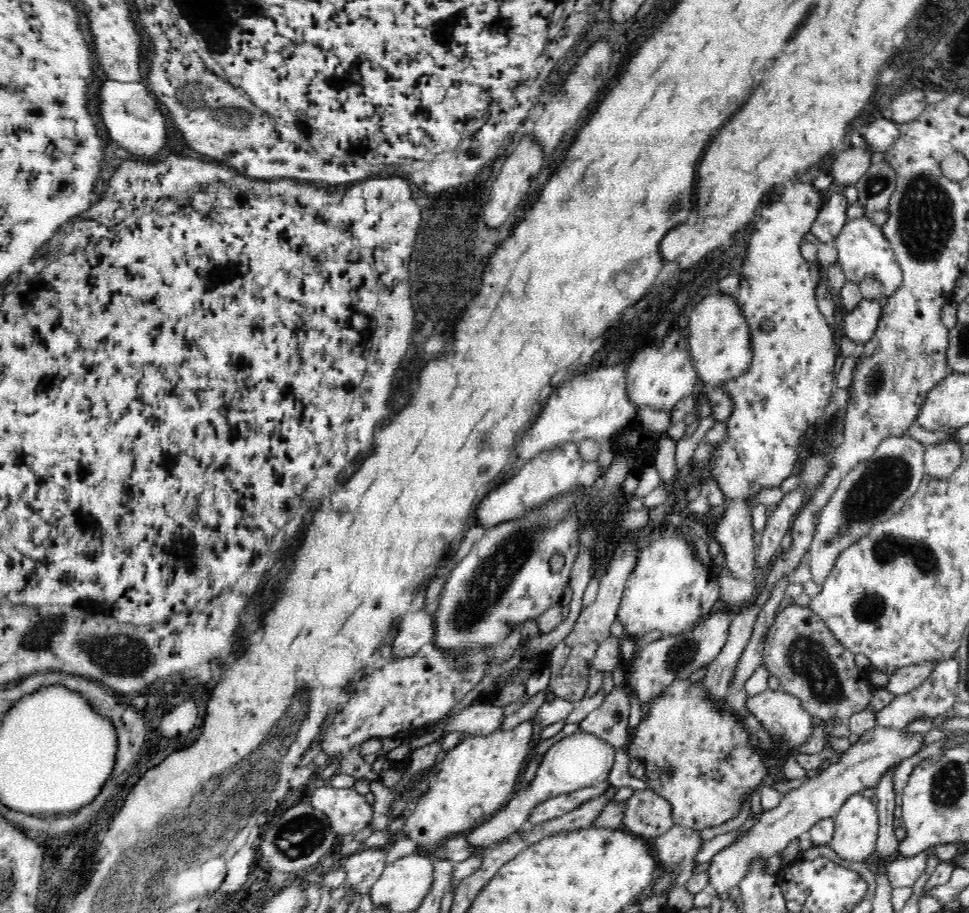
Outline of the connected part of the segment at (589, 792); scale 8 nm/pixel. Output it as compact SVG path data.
M606 780L602 784L581 788L581 790L568 794L560 794L556 798L540 802L540 804L536 804L536 808L532 810L532 814L528 817L527 825L542 824L542 822L548 822L548 820L554 820L569 814L572 810L578 808L580 804L590 802L592 798L596 799L600 794L604 794L609 786L610 783Z

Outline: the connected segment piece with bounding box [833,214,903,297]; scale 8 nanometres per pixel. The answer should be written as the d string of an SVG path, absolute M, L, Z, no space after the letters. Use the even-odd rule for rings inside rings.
M868 214L847 221L833 243L838 250L838 264L846 280L860 282L862 278L872 276L884 284L884 292L888 297L892 297L902 287L903 271L897 262L896 253L880 226L874 224Z

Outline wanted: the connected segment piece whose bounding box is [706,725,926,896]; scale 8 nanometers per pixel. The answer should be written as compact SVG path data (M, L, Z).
M877 725L866 732L848 751L839 754L828 769L785 794L776 808L760 814L757 824L715 854L710 860L712 865L706 871L710 875L707 890L710 890L712 896L725 896L730 888L737 887L748 875L754 859L768 859L779 854L789 842L808 832L818 821L835 817L850 796L876 787L879 779L884 778L890 768L896 769L904 760L919 752L922 746L926 746L923 738L924 735L908 733L908 728L890 729Z

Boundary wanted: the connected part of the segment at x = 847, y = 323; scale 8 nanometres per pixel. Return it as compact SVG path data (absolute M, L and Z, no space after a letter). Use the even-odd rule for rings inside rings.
M862 300L852 310L852 313L844 318L843 336L848 337L857 345L862 346L872 341L879 326L882 315L882 302L874 300Z

